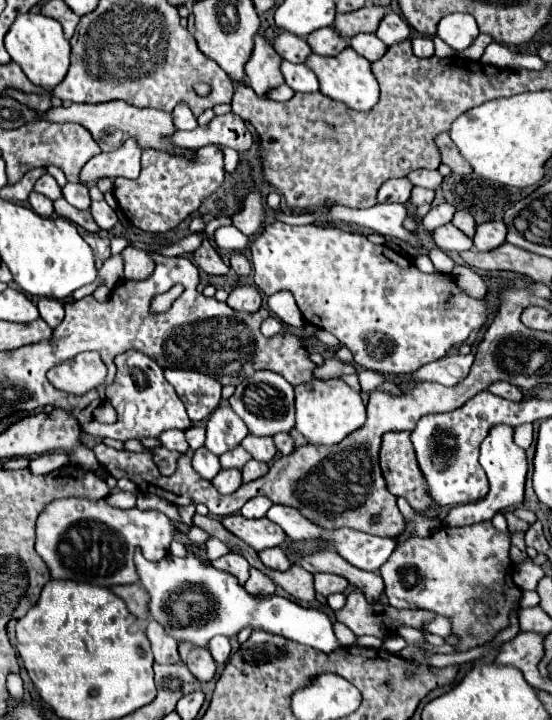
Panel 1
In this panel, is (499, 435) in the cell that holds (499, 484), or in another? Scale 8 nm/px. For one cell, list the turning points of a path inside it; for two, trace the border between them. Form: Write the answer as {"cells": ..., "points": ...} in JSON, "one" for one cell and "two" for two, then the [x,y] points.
{"cells":"one","points":[[498,483]]}

